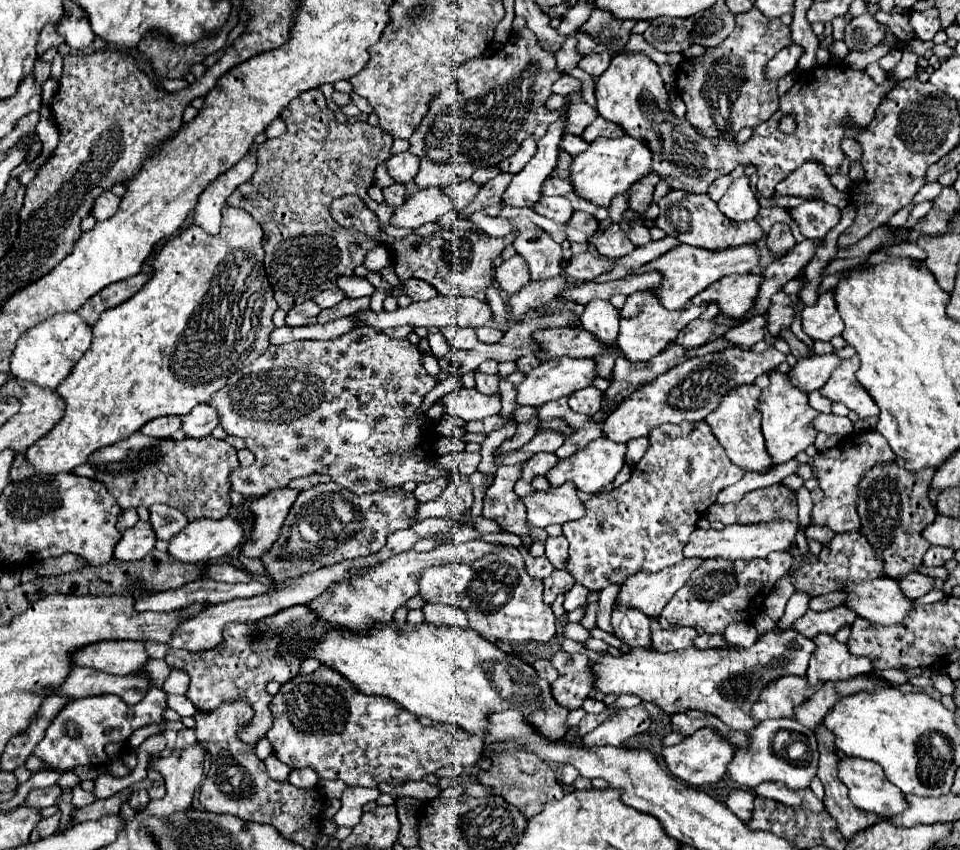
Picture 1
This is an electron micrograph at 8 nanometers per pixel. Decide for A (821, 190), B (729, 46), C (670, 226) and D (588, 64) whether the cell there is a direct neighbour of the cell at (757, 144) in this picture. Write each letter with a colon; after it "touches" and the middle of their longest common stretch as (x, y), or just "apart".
A: touches (800, 166)
B: touches (704, 135)
C: touches (688, 191)
D: touches (606, 68)

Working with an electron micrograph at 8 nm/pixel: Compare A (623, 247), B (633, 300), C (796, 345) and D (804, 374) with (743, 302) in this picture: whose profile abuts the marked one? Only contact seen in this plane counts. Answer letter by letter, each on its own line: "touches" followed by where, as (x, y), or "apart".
A: apart
B: touches (698, 304)
C: apart
D: apart

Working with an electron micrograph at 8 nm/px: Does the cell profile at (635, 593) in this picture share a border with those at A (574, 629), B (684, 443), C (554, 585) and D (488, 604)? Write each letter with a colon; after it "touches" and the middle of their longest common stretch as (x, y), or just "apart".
A: apart
B: touches (651, 571)
C: apart
D: apart

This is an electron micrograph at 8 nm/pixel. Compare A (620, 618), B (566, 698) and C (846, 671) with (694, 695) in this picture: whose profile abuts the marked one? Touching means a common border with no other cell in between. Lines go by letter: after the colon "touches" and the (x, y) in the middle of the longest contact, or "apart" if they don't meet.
A: touches (642, 647)
B: touches (593, 676)
C: touches (809, 657)

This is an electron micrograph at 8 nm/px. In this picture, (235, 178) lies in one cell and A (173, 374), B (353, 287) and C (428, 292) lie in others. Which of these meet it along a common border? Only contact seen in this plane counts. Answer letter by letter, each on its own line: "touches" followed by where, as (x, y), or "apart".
A: touches (208, 232)
B: apart
C: apart

